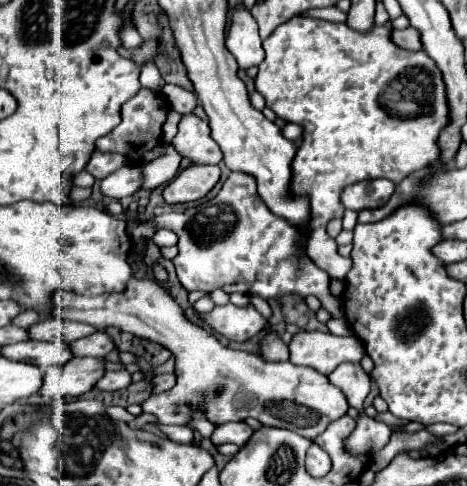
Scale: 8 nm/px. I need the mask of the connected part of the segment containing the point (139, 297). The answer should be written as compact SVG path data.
M146 274L144 280L130 278L128 288L120 294L102 294L102 296L88 298L88 296L76 296L74 292L56 292L53 317L86 322L98 330L104 330L108 326L118 326L126 332L140 336L140 338L146 338L146 340L152 340L152 342L166 346L176 356L176 386L166 390L166 392L154 394L152 398L148 398L142 404L144 412L156 416L160 424L186 424L190 418L190 412L186 406L192 404L192 406L202 408L206 418L216 426L224 424L224 422L244 420L244 418L252 416L266 426L282 426L282 428L288 428L292 432L298 432L300 436L312 440L312 444L314 444L316 436L322 434L330 422L342 418L350 408L348 400L340 392L340 388L336 388L324 374L320 374L308 366L294 366L290 362L264 362L258 354L230 350L230 348L222 346L212 334L208 334L206 330L188 322L184 318L180 306L166 294L166 290L162 286L158 286L150 278L150 274Z

